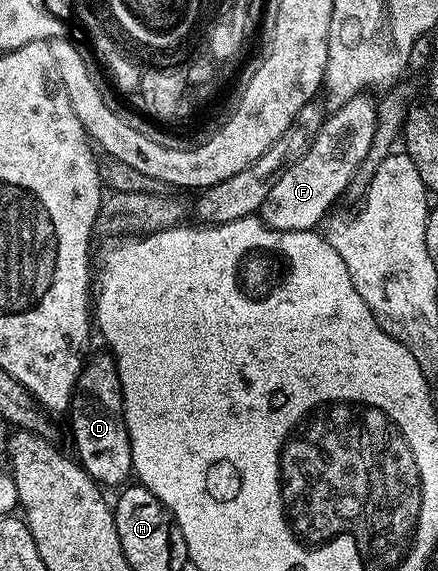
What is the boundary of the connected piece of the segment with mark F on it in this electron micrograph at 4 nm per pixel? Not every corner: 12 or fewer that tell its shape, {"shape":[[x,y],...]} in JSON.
{"shape":[[357,95],[322,122],[259,212],[311,231],[371,149],[377,103]]}

